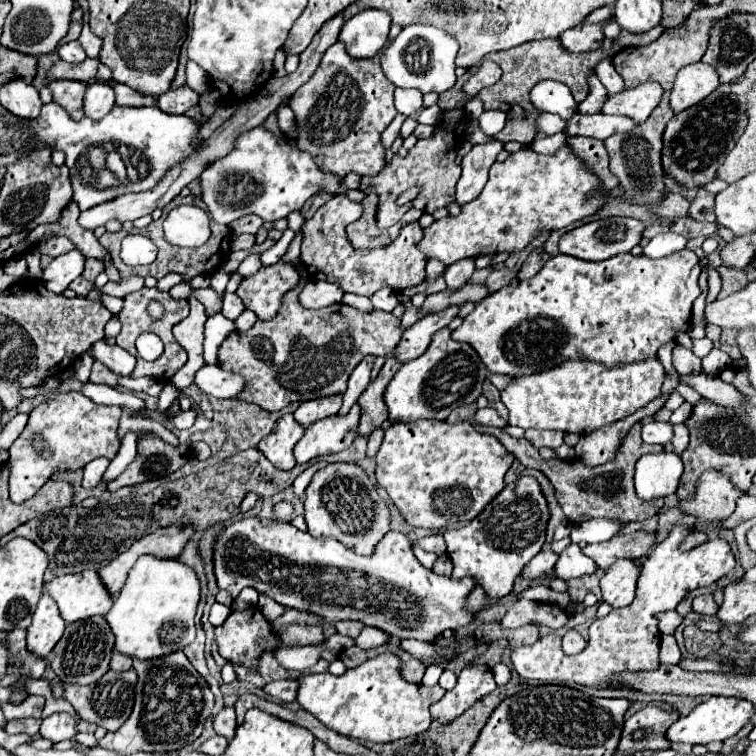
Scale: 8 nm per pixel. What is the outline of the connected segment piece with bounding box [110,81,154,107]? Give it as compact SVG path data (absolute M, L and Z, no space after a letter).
M110 81L110 87L112 87L114 93L116 93L116 105L130 105L130 107L154 105L154 97L138 95L138 91L132 91L128 85L122 85L122 83L114 83L114 81Z

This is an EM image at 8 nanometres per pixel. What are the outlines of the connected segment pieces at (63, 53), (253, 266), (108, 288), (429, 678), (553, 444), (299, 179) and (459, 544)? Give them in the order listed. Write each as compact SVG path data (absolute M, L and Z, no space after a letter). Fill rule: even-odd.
M70 41L70 43L66 43L66 45L60 47L58 57L62 61L68 61L68 63L82 63L86 59L86 53L84 53L80 41Z
M250 253L250 255L240 263L238 273L240 273L242 277L250 277L250 275L254 275L258 269L260 269L260 255L258 255L258 253Z
M130 277L130 279L120 279L118 283L114 281L108 281L104 285L104 289L98 289L100 293L106 293L106 295L114 295L114 297L126 297L138 289L144 287L144 279L142 277Z
M430 665L430 667L428 667L425 671L422 683L424 683L426 687L430 687L430 685L436 685L442 672L443 669L439 665Z
M528 429L524 433L524 437L536 447L550 447L550 449L556 449L564 443L564 433L562 431L536 431L536 429Z
M264 125L242 133L236 139L234 149L224 159L218 159L216 163L212 163L200 175L200 187L202 187L202 201L206 203L206 209L212 217L212 221L224 223L224 225L228 225L244 215L258 215L258 217L262 217L262 221L274 223L278 219L286 219L292 211L300 211L312 195L320 195L320 193L340 195L340 193L348 191L342 177L324 173L316 165L316 161L310 153L300 151L296 145L266 131ZM232 171L240 171L240 175L248 175L248 179L252 179L252 183L260 183L260 195L252 195L252 199L248 199L248 203L244 203L244 207L224 207L224 203L220 203L220 199L216 199L216 183L220 183L220 179L224 179L224 175L232 175Z
M520 477L514 485L498 493L496 499L486 505L486 511L482 511L466 527L444 531L446 551L454 565L452 577L458 579L472 575L490 599L486 607L492 607L514 589L514 581L522 569L542 549L548 517L548 503L540 493L538 481L534 477Z

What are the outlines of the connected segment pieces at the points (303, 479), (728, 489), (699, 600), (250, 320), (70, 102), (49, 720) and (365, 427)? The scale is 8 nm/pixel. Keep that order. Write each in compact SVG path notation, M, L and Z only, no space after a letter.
M320 463L314 464L310 466L306 471L301 473L294 481L293 487L294 492L299 498L303 498L305 494L305 490L311 482L312 477L320 468Z
M708 469L700 475L690 499L678 499L678 507L700 521L718 521L732 515L736 499L742 495L744 491L736 489L724 473Z
M708 593L708 595L700 595L694 599L692 611L698 615L714 615L718 611L718 605L714 603L714 597Z
M246 309L246 311L242 311L242 313L238 315L238 319L234 321L234 325L236 325L236 329L238 329L238 331L244 331L244 329L248 331L248 329L256 323L256 319L258 319L258 317L256 317L252 311L248 311L248 309Z
M52 81L50 85L50 91L54 95L54 101L68 111L68 115L74 119L74 121L80 121L84 117L82 113L82 97L84 97L84 91L86 91L86 83L80 83L80 81Z
M54 713L42 721L40 735L54 743L72 739L76 735L76 721L68 713Z
M386 357L384 367L380 369L380 375L368 385L368 389L360 395L360 423L358 423L358 435L368 437L376 427L380 427L386 421L384 415L384 387L390 383L392 375L400 369L400 361L396 357Z

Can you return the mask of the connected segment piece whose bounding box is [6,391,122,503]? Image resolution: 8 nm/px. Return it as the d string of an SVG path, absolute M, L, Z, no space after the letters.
M78 391L54 393L48 401L36 405L30 413L26 429L12 443L10 457L6 461L10 469L10 499L14 503L24 503L56 473L84 469L98 457L114 459L120 449L116 433L120 413L120 407L96 405Z

